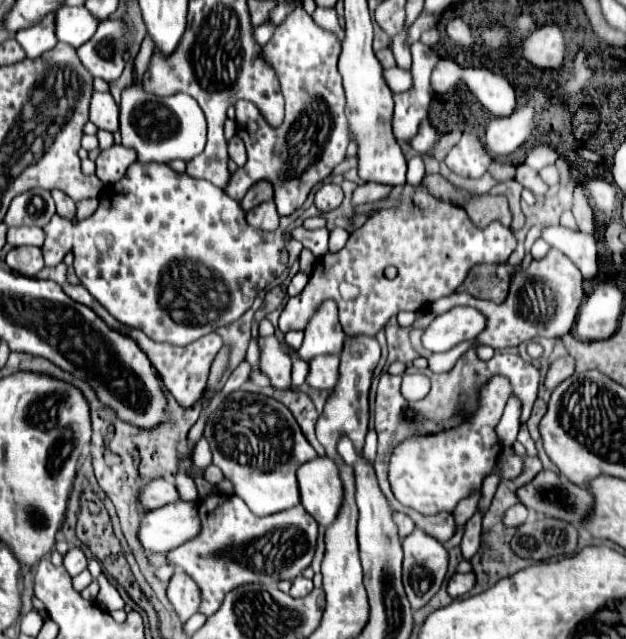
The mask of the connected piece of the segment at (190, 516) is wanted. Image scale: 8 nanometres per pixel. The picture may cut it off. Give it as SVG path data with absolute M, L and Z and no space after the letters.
M173 502L163 508L151 510L139 528L139 540L145 550L169 552L181 542L199 534L199 514L197 502Z

